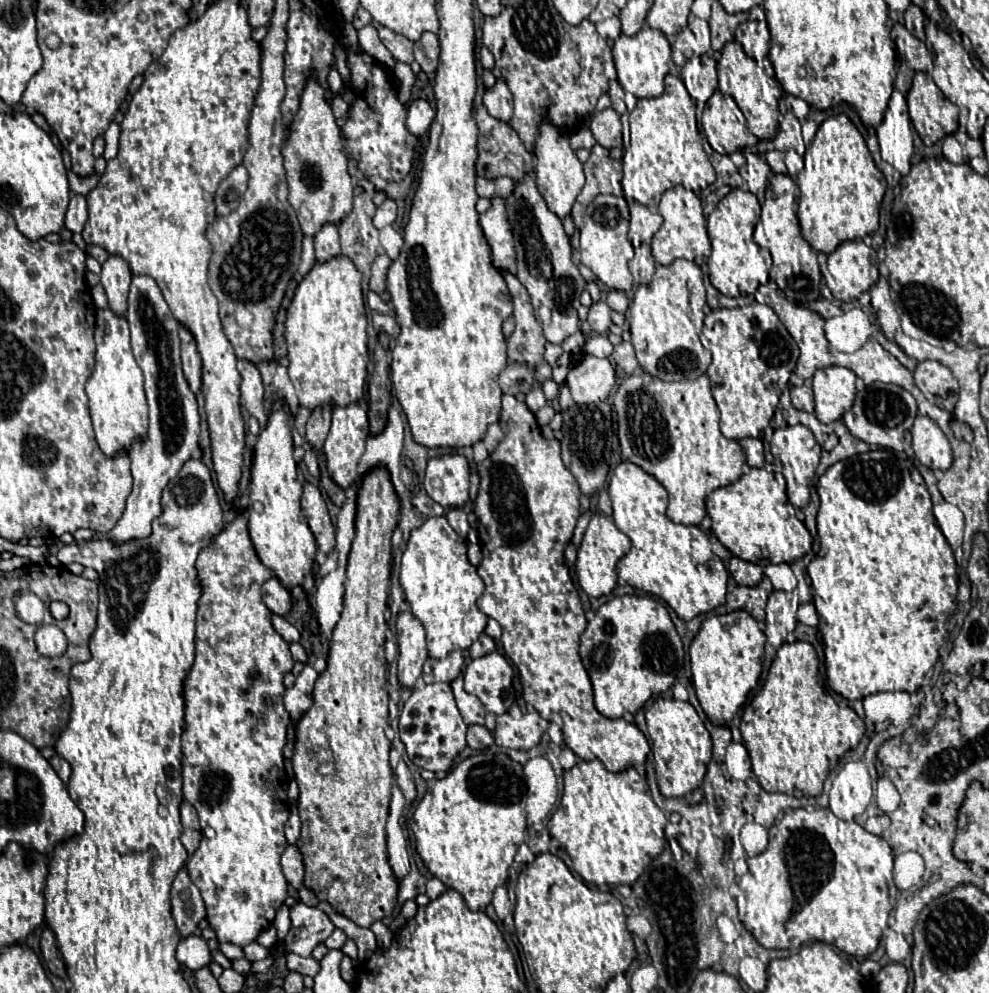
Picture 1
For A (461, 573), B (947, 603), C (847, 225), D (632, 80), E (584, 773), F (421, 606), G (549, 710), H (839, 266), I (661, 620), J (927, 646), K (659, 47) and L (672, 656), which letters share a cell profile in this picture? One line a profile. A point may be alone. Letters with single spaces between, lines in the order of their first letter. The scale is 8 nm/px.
A F
B J
C
D K
E
G
H
I L

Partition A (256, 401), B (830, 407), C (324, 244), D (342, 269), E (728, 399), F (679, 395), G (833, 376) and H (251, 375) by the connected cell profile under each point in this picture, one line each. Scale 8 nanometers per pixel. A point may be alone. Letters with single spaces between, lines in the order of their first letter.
A H
B G
C
D
E
F

